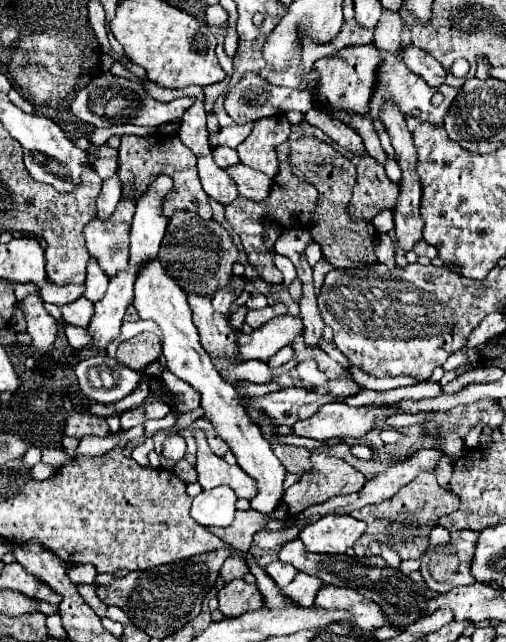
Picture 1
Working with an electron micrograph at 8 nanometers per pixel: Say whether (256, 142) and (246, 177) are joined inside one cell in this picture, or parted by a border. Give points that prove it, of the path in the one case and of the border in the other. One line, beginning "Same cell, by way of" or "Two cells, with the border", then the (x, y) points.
Two cells, with the border (242, 163), (245, 166), (250, 166), (262, 172), (272, 181)

